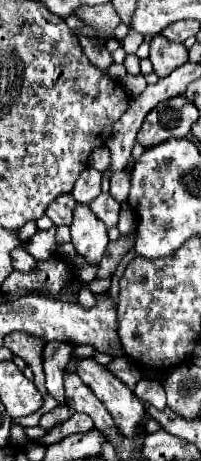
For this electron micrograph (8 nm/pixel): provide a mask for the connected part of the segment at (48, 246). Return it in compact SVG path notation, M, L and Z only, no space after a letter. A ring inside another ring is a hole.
M55 226L51 230L38 230L33 238L29 238L27 252L35 260L49 260L55 252Z

